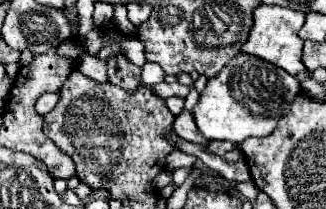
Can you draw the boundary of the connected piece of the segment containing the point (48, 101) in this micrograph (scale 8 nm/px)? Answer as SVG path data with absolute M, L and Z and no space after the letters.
M53 92L53 94L43 94L39 100L37 100L37 104L35 104L35 110L39 112L39 114L47 114L55 104L57 104L57 98L59 98L59 92Z

